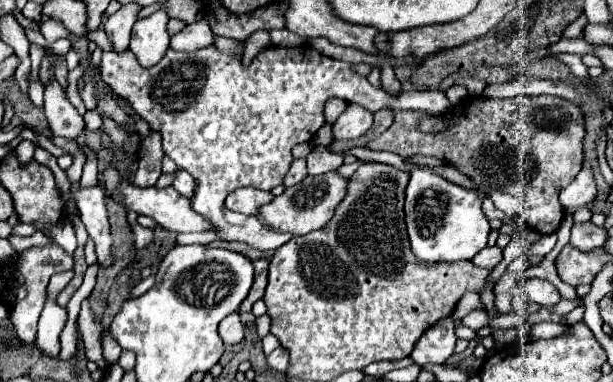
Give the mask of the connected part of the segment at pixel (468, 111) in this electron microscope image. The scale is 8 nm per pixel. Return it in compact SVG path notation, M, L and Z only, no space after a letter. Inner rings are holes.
M467 97L461 105L453 107L449 115L443 115L447 127L437 133L423 133L419 129L423 119L431 115L425 111L397 111L393 125L369 143L369 149L391 151L401 157L429 155L455 167L467 175L477 189L483 187L485 195L509 193L523 205L523 219L539 233L553 233L563 219L563 207L559 205L559 191L567 187L581 171L583 151L581 141L585 137L581 111L561 97Z

